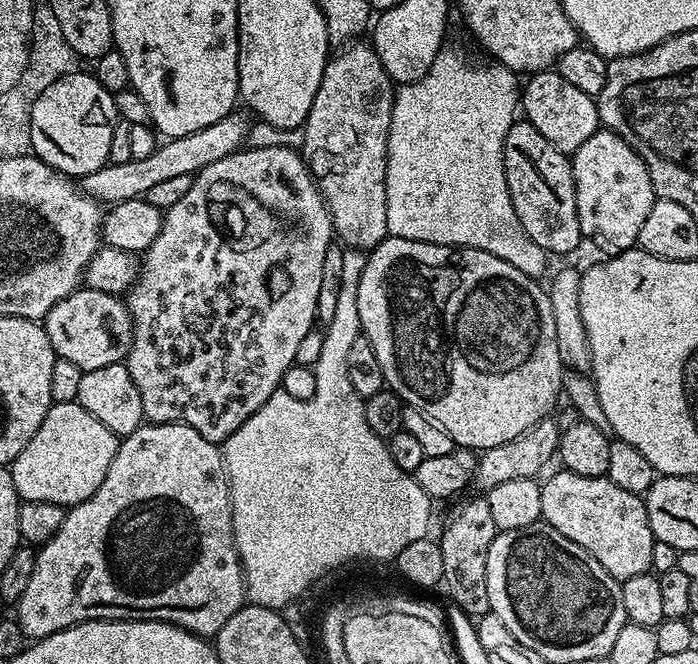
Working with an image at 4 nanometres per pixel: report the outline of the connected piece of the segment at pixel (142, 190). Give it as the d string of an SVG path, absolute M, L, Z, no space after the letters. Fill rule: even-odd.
M233 110L230 114L226 114L226 118L218 118L218 122L214 122L211 126L206 126L203 130L194 130L194 134L174 136L157 143L154 152L145 159L103 164L98 170L79 177L78 187L91 200L104 206L111 206L147 197L148 191L155 184L167 182L168 179L181 174L195 177L197 172L210 166L210 162L218 162L218 158L226 158L245 147L250 119L248 120L247 111L244 111L245 113L240 111Z

